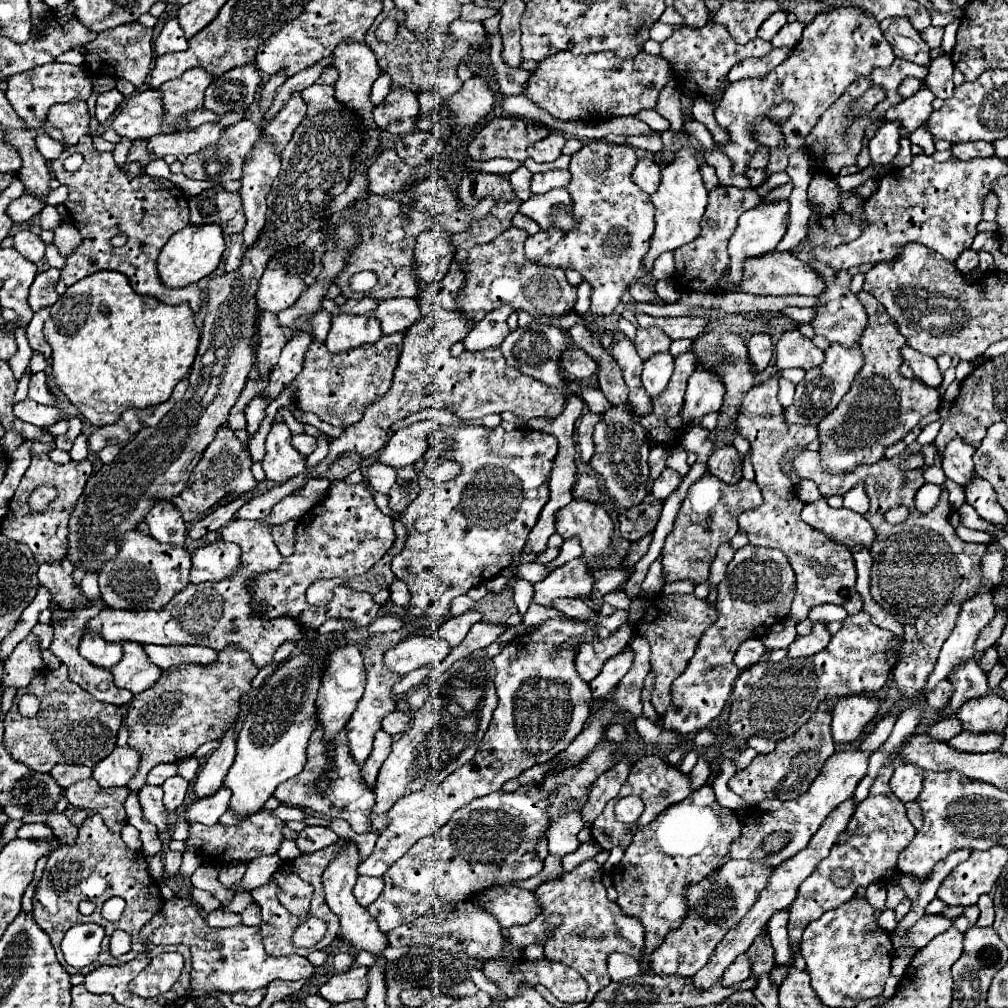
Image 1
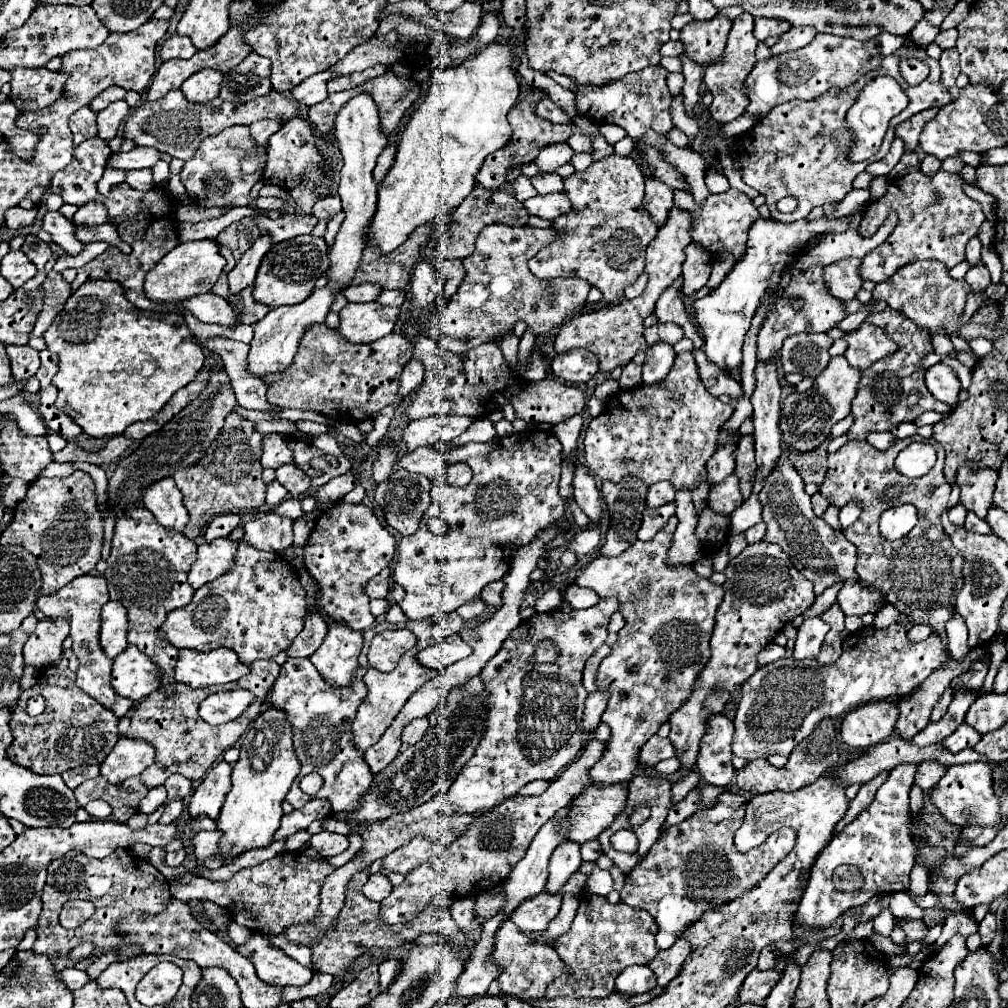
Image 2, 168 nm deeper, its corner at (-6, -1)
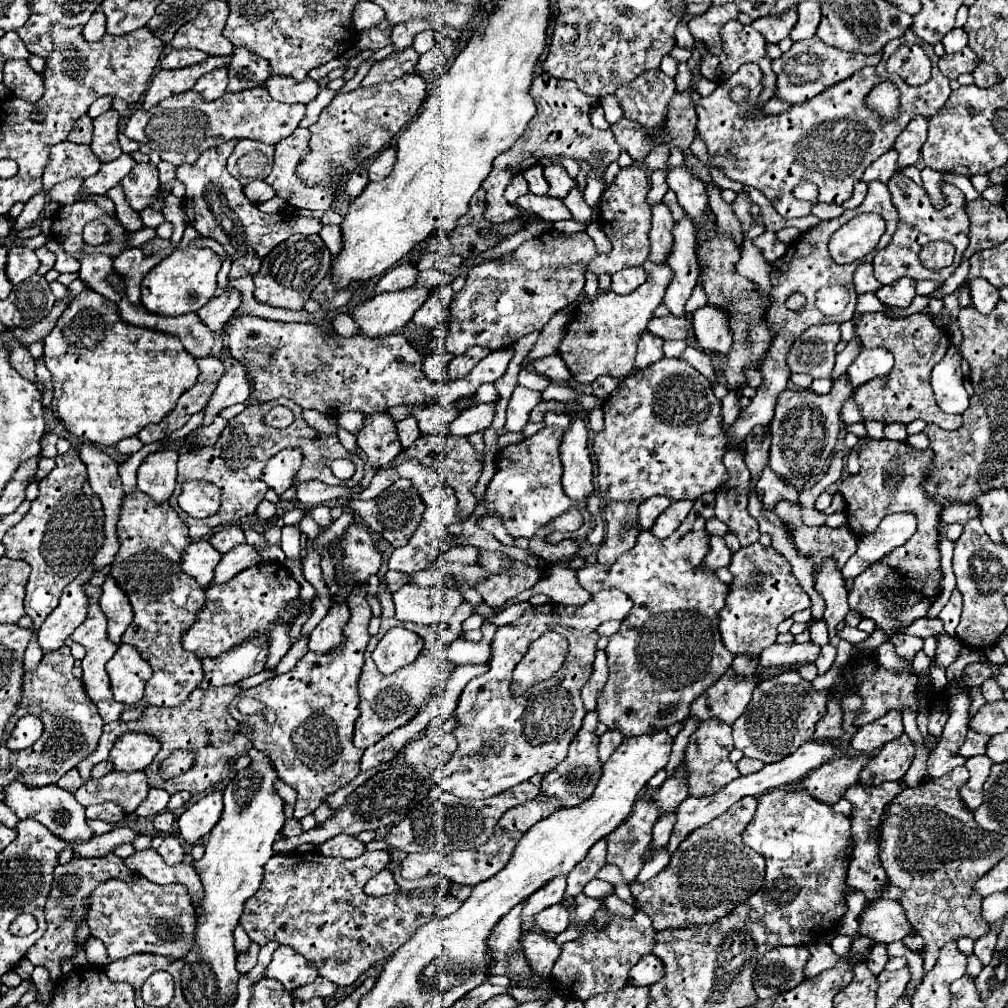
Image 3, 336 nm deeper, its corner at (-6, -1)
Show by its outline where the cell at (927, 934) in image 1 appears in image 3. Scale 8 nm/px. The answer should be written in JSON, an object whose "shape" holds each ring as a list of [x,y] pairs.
{"shape":[[[876,899],[866,905],[858,917],[858,935],[870,937],[876,943],[892,943],[910,935],[910,923],[904,917],[904,909],[898,901]]]}

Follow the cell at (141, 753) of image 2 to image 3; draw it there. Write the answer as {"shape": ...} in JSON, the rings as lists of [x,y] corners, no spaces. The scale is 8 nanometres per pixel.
{"shape":[[[130,731],[118,737],[110,751],[110,761],[114,763],[116,771],[144,771],[158,751],[160,741],[156,737],[150,737],[148,733]]]}

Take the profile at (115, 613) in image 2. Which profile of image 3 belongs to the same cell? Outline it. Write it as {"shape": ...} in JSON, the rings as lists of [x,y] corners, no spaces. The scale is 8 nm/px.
{"shape":[[[106,569],[106,581],[102,585],[102,597],[100,597],[98,605],[108,619],[110,641],[120,645],[122,633],[132,623],[132,605],[130,605],[126,593],[122,593],[122,589],[118,589],[118,583],[114,583],[114,577],[110,577],[110,569]]]}

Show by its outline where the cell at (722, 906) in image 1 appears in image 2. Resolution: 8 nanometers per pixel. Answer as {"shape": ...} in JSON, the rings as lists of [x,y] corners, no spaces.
{"shape":[[[678,939],[670,949],[660,951],[652,965],[648,965],[656,973],[658,985],[668,985],[682,971],[686,957],[690,957],[690,943],[682,939]]]}

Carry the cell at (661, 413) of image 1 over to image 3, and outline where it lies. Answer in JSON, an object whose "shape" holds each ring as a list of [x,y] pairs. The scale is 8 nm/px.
{"shape":[[[662,359],[662,361],[656,361],[654,365],[650,365],[650,369],[632,371],[628,377],[624,377],[620,381],[620,385],[602,403],[606,429],[594,437],[594,445],[592,445],[594,457],[598,461],[598,485],[600,485],[602,499],[606,503],[612,503],[612,501],[634,501],[634,503],[642,503],[648,497],[664,495],[664,497],[668,497],[672,501],[678,501],[678,499],[690,499],[690,501],[694,501],[702,493],[714,491],[720,485],[724,485],[728,473],[726,473],[726,467],[722,465],[722,457],[726,453],[726,441],[724,441],[724,433],[722,433],[722,411],[720,409],[722,409],[720,407],[720,399],[716,399],[716,395],[712,391],[712,385],[706,381],[706,377],[702,377],[702,373],[698,373],[692,365],[688,365],[682,359]]]}

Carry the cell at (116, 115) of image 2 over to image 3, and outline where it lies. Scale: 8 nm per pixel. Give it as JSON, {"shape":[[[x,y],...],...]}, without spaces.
{"shape":[[[110,109],[98,119],[94,119],[94,133],[92,133],[92,153],[102,161],[114,161],[122,155],[122,149],[118,145],[118,111]]]}

